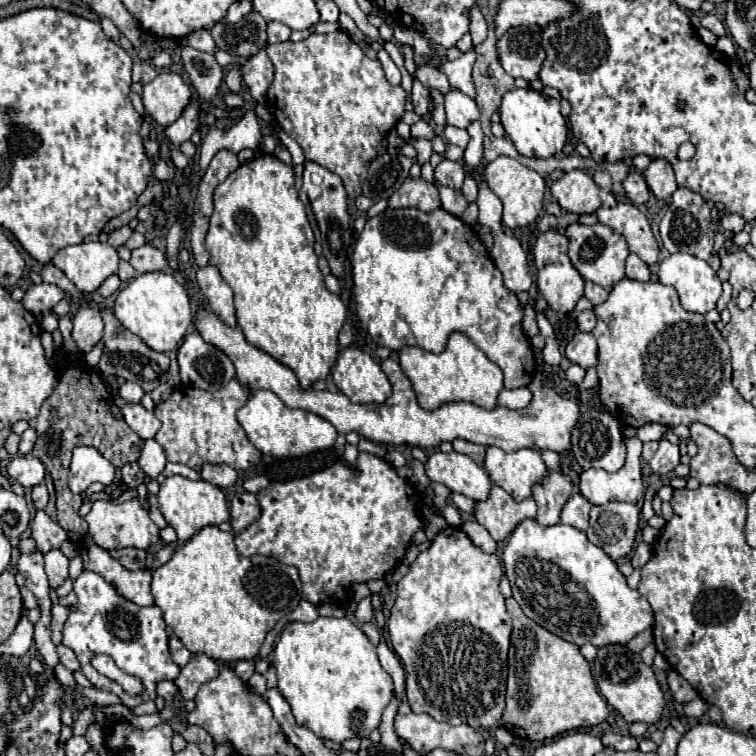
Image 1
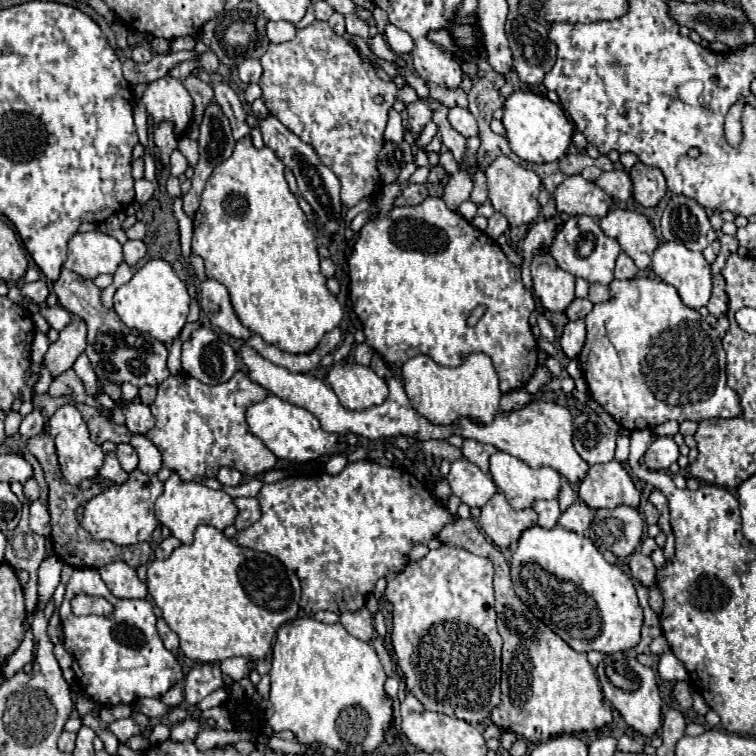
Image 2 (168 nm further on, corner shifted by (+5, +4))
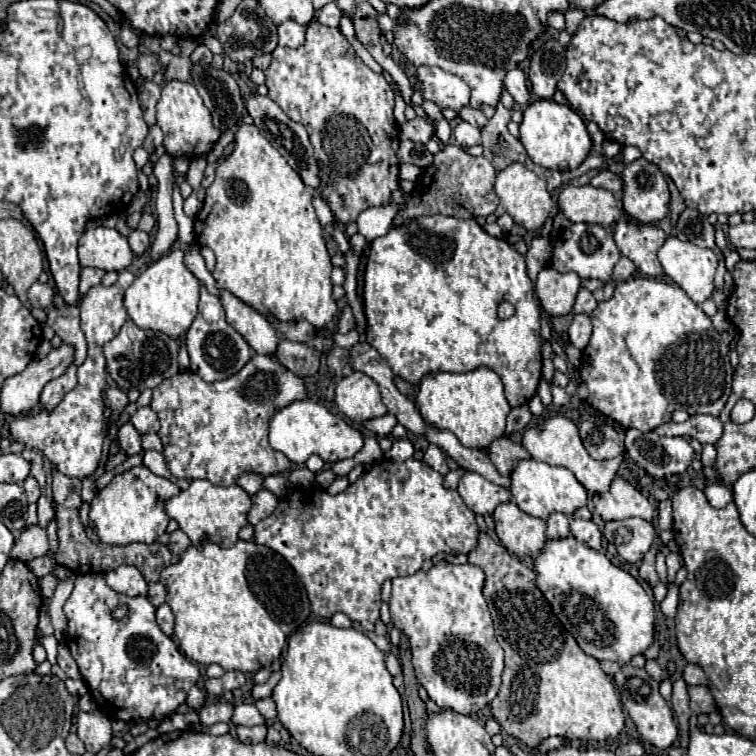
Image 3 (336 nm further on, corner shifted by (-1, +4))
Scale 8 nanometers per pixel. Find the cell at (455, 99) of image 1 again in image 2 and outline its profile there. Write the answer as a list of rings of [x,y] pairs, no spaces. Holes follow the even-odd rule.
[[[452,107],[452,109],[448,109],[448,121],[464,137],[472,137],[472,135],[478,133],[474,115],[468,109],[464,109],[464,107]]]

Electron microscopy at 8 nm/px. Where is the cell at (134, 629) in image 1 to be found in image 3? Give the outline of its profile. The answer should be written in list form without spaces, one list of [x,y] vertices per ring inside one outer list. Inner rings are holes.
[[[78,575],[74,579],[74,589],[70,597],[64,603],[64,613],[68,619],[68,649],[72,657],[76,659],[80,673],[90,687],[90,693],[94,701],[98,703],[98,709],[112,721],[132,721],[132,719],[144,719],[150,729],[156,729],[160,721],[168,715],[174,715],[176,709],[186,701],[186,695],[190,687],[196,685],[200,679],[200,669],[194,661],[186,661],[186,657],[180,653],[178,645],[172,637],[166,637],[158,623],[156,623],[156,609],[148,601],[148,597],[124,597],[114,593],[106,583],[102,575]],[[118,605],[128,607],[126,619],[114,619],[112,611]]]

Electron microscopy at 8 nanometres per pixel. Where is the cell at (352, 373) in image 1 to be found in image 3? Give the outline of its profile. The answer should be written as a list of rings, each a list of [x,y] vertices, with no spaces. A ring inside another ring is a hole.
[[[354,371],[352,375],[340,379],[336,385],[334,403],[336,409],[352,423],[366,423],[388,413],[386,405],[382,403],[378,385],[360,371]]]

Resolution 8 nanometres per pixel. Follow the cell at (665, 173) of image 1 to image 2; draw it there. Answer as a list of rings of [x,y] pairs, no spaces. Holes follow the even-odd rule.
[[[636,163],[630,171],[634,183],[634,199],[642,207],[656,207],[658,201],[666,193],[666,179],[658,167],[648,167],[644,163]]]

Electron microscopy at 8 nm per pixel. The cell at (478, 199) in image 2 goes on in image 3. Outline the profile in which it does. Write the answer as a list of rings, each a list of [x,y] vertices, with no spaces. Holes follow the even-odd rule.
[[[446,145],[434,155],[430,167],[420,173],[414,191],[408,195],[408,201],[398,207],[392,227],[402,227],[402,223],[410,223],[410,219],[436,213],[456,219],[472,219],[478,215],[488,217],[498,207],[494,179],[496,171],[486,157],[472,157],[460,145]]]

